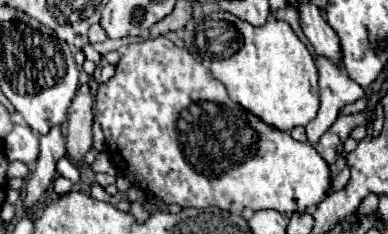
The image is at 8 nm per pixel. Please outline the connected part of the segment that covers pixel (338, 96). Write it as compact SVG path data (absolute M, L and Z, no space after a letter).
M316 56L318 84L320 84L320 110L314 120L306 124L308 142L316 144L320 136L336 122L340 110L352 104L354 98L362 98L364 90L354 84L330 58Z

